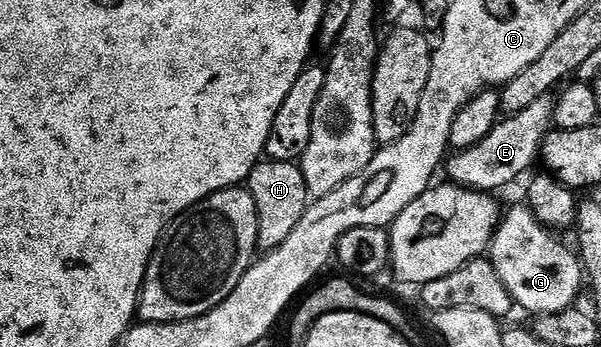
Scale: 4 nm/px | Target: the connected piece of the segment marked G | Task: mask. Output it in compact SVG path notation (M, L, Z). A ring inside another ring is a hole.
M530 210L506 212L505 218L500 222L499 229L495 233L489 248L491 264L497 269L505 289L511 294L512 300L519 303L527 311L532 311L532 316L556 315L559 311L566 311L576 306L575 298L579 290L585 287L584 266L580 256L574 250L572 252L561 240L556 232L545 223L540 223Z

